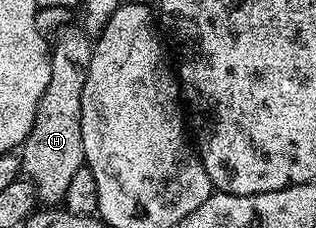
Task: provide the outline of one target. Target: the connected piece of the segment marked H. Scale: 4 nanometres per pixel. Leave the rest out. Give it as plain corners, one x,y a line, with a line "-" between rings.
83,30
64,31
51,44
50,85
38,101
34,125
19,148
23,178
32,183
37,200
44,205
63,204
74,173
85,166
82,145
82,85
90,73
93,40

